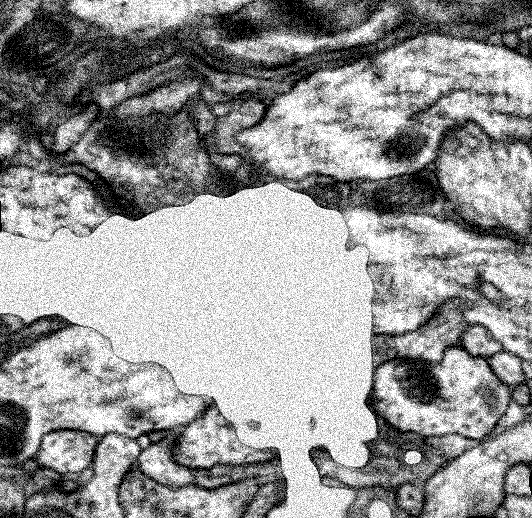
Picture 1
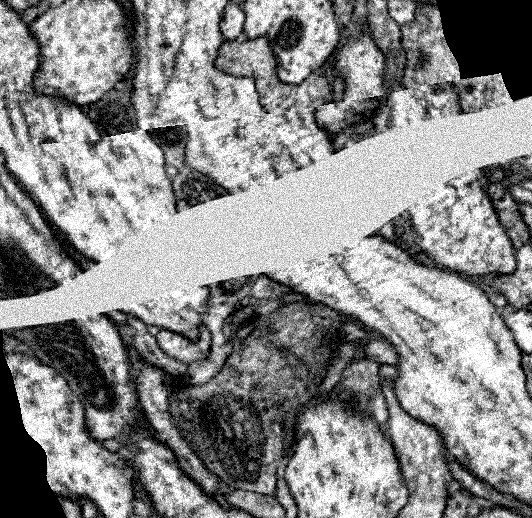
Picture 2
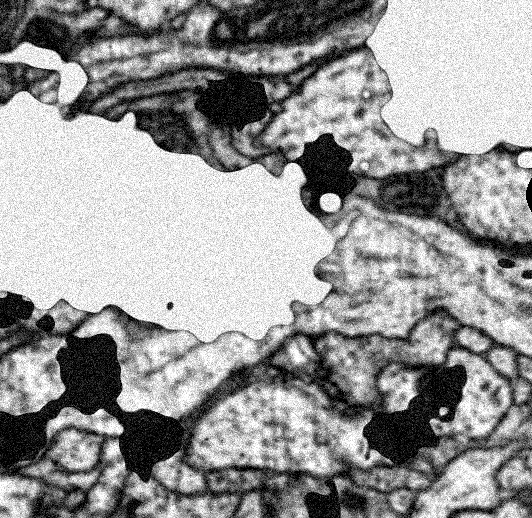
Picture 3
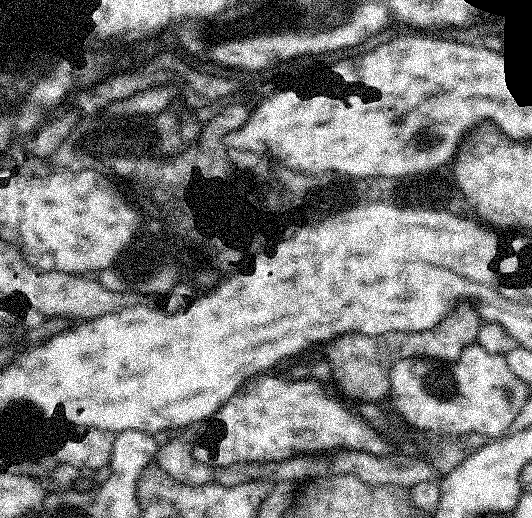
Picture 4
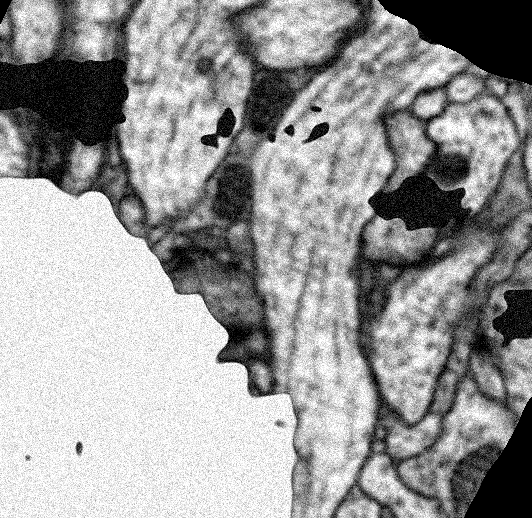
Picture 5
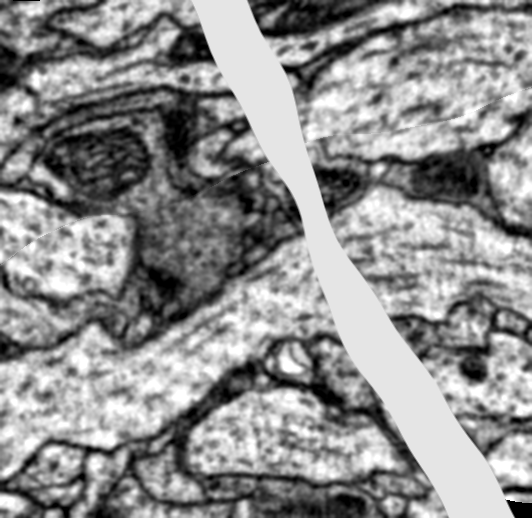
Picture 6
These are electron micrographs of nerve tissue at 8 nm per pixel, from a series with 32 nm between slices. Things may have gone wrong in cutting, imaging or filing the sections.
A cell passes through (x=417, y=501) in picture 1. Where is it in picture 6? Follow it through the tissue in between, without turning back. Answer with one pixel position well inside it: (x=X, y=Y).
(x=393, y=506)

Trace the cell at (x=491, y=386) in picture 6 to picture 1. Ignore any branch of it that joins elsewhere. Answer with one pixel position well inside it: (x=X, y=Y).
(x=460, y=396)

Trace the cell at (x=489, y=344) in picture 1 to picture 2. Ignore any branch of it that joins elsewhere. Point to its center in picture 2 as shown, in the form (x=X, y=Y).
(x=232, y=23)

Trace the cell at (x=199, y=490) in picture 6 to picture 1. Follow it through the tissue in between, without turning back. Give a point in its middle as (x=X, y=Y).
(x=156, y=462)

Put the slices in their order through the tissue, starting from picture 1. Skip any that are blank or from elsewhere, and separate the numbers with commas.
1, 4, 5, 2, 3, 6

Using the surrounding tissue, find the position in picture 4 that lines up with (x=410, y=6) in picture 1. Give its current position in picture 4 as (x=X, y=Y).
(x=393, y=9)

